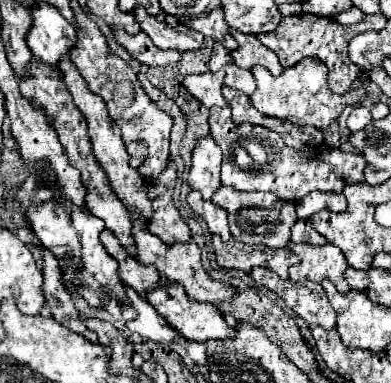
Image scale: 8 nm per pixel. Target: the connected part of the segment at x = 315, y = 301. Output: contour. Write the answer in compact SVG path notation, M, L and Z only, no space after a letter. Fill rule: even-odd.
M264 267L252 269L250 275L256 281L256 287L278 293L286 301L286 305L296 315L300 315L308 325L322 325L326 329L336 325L336 313L330 307L328 297L320 283L312 283L312 281L292 283L290 279L284 281L276 277L276 273Z

